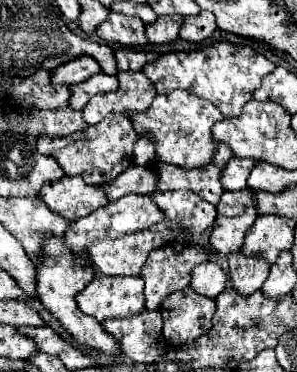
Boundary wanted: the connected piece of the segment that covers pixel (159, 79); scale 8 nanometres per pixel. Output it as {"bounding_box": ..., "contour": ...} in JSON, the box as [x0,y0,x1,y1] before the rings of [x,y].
{"bounding_box":[144,43,274,117],"contour":[[[212,43],[204,45],[196,51],[184,53],[168,53],[158,57],[156,61],[148,63],[144,67],[146,77],[154,83],[158,93],[170,93],[174,89],[186,89],[210,103],[226,117],[238,117],[242,113],[242,107],[252,99],[252,93],[260,87],[260,81],[264,75],[274,71],[274,63],[266,59],[262,53],[254,51],[248,45],[234,45],[234,43]]]}

